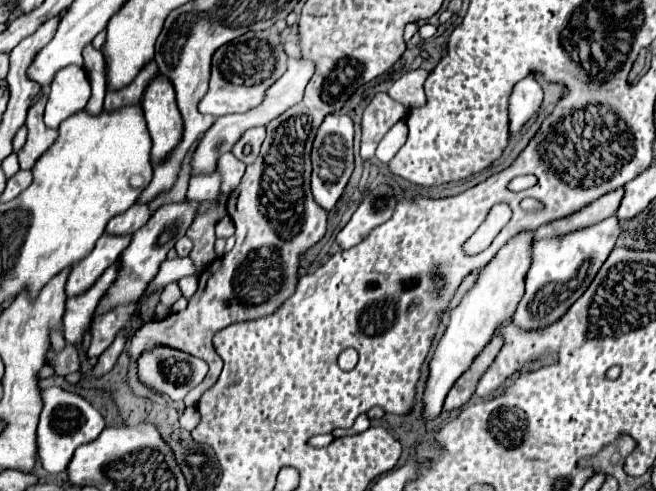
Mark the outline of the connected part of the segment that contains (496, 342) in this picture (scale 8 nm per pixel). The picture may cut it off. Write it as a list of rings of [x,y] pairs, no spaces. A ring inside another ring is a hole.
[[[496,334],[496,336],[492,338],[490,346],[486,346],[486,350],[474,360],[474,364],[456,380],[456,384],[452,386],[452,390],[450,390],[448,396],[446,396],[444,410],[452,412],[452,410],[464,406],[464,404],[470,400],[470,396],[474,394],[474,390],[476,390],[476,386],[478,386],[478,382],[480,382],[480,376],[490,368],[490,364],[492,364],[494,358],[498,356],[500,348],[502,348],[502,336]]]

